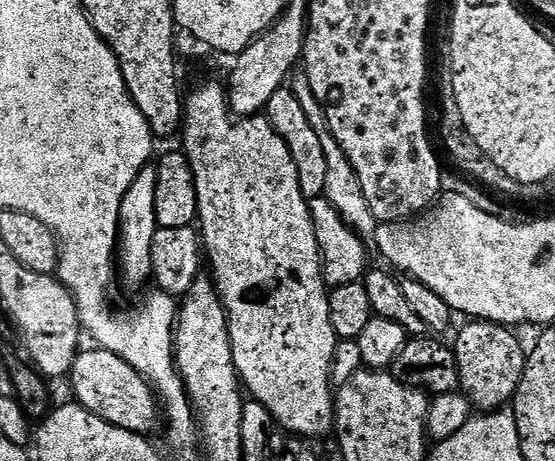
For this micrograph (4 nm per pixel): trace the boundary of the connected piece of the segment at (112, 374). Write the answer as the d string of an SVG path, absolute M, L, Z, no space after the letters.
M103 349L91 350L81 350L72 366L70 382L76 394L75 402L102 417L102 421L110 421L110 425L136 435L151 436L151 431L162 423L162 407L152 386L122 357Z

